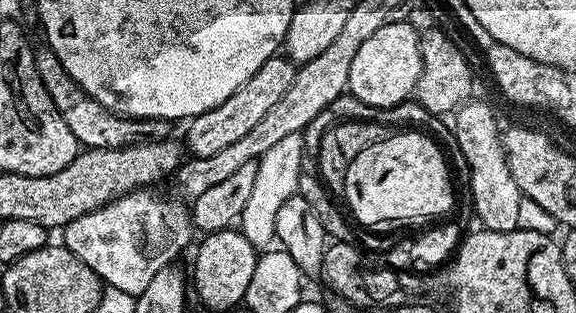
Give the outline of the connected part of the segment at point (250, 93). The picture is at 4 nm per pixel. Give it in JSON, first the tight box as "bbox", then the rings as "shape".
{"bbox":[183,57,297,159],"shape":[[[284,57],[267,60],[239,90],[231,93],[227,101],[223,101],[223,105],[188,120],[189,132],[183,138],[188,154],[195,159],[215,157],[215,153],[227,149],[227,145],[247,137],[247,133],[251,133],[251,129],[259,125],[259,120],[279,102],[279,97],[283,97],[283,93],[291,89],[291,81],[295,81],[296,76],[297,67],[291,60]]]}

